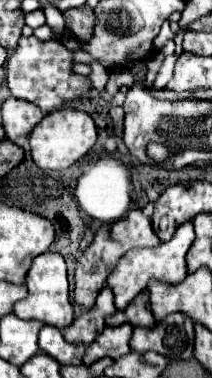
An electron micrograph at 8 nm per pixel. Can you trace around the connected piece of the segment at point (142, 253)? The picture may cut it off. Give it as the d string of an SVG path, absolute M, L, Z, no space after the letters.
M186 221L182 223L174 237L170 241L164 241L160 243L158 247L150 247L150 249L132 249L128 253L124 253L116 265L116 269L108 275L108 285L112 287L114 291L114 297L116 297L116 309L124 309L144 287L150 279L160 279L164 283L180 283L184 281L184 277L188 275L186 271L186 253L190 249L194 241L194 227L192 227L192 221Z

